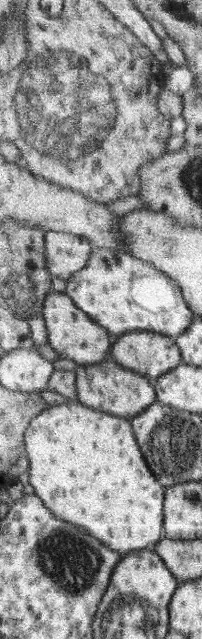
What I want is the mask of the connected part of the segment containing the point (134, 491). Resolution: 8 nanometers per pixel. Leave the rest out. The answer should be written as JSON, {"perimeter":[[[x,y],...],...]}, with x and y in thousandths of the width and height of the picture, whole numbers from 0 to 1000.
{"perimeter":[[[386,626],[238,637],[124,676],[124,703],[149,718],[144,756],[292,812],[421,825],[530,856],[604,869],[767,856],[817,840],[817,762],[698,715],[649,656],[480,643]]]}

